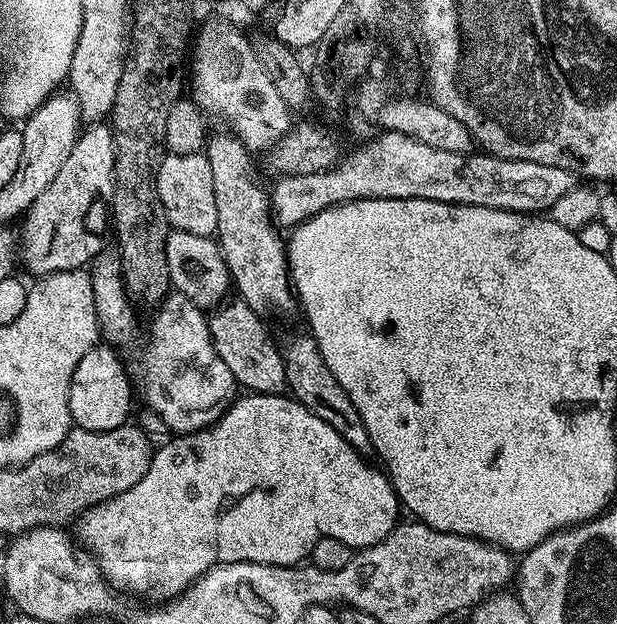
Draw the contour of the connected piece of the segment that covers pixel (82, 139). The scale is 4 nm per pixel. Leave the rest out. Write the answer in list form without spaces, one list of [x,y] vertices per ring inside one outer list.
[[[92,123],[81,132],[74,143],[74,151],[62,163],[54,183],[34,199],[23,216],[24,233],[18,237],[18,253],[30,272],[37,278],[51,273],[91,266],[101,256],[100,237],[88,230],[84,220],[92,209],[100,189],[112,184],[112,172],[116,162],[116,139],[111,128],[104,123]]]

